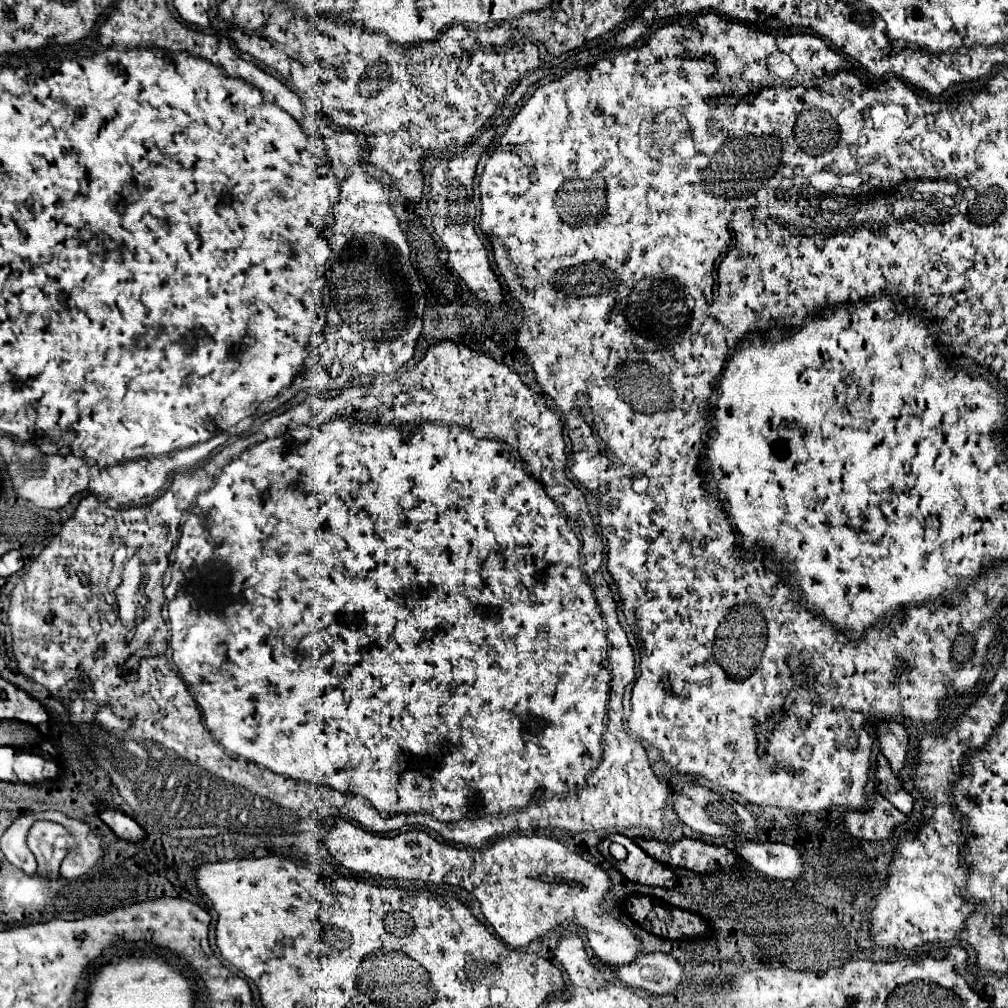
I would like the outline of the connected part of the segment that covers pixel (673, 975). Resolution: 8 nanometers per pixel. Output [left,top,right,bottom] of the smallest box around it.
[612,953,684,995]

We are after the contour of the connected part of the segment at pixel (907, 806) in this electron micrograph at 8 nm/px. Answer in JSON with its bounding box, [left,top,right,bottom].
[878,755,914,815]

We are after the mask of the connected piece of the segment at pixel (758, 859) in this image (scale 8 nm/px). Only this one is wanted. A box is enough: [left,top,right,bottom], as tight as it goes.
[734,841,804,879]

